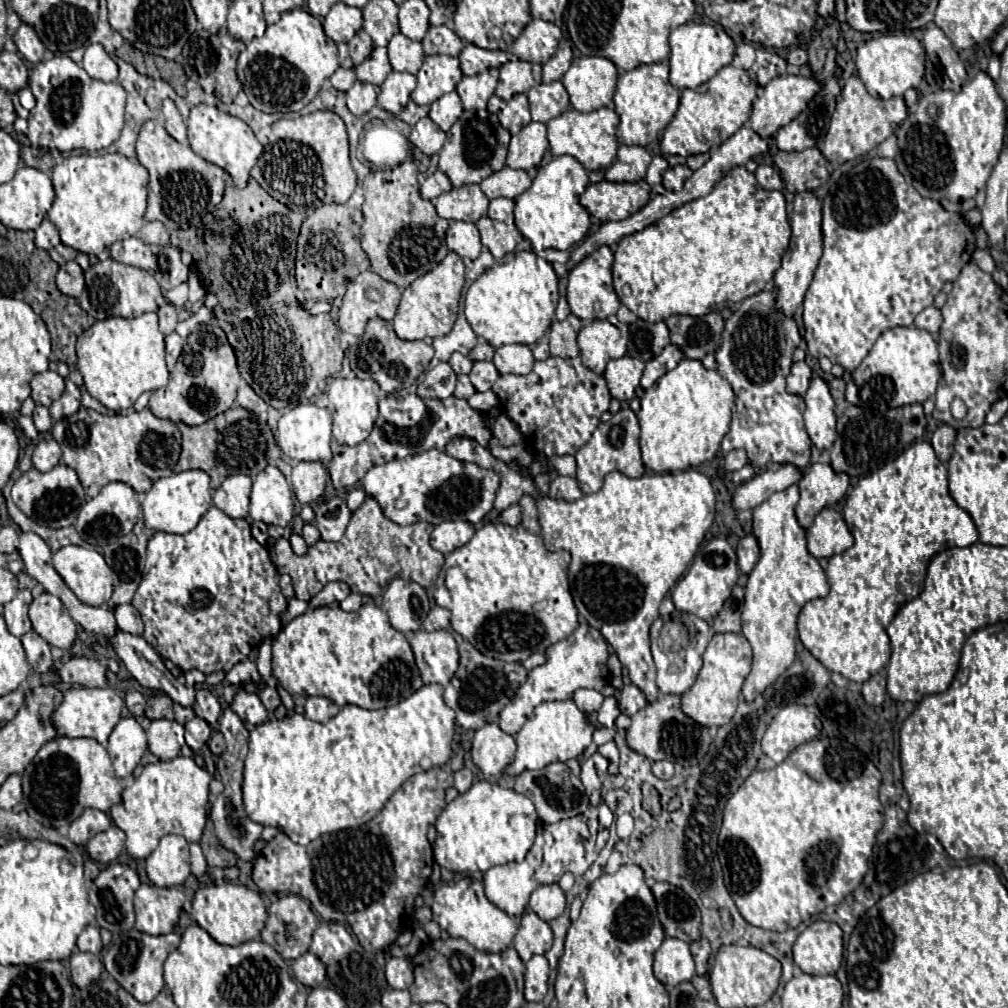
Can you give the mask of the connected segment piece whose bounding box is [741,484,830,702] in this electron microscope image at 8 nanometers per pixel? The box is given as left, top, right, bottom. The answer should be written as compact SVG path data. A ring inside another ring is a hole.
M792 484L782 492L774 492L766 502L752 510L754 536L760 544L760 560L748 574L746 600L741 612L741 632L754 650L752 672L742 688L746 702L752 702L758 694L762 694L794 662L798 614L806 602L822 598L830 590L822 566L806 548L806 530L798 524L794 514L796 504L798 486Z

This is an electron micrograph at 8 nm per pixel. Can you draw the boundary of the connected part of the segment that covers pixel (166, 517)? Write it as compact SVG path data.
M186 470L180 474L172 474L168 478L156 480L150 492L146 492L142 500L144 510L144 524L152 530L162 530L170 534L186 534L190 532L200 518L210 508L210 476L204 470Z

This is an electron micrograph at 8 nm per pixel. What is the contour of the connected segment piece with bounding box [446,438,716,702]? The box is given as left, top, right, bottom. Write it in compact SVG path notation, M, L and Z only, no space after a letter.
M456 438L446 446L446 454L460 462L474 462L482 468L494 470L500 476L500 488L496 492L494 508L504 510L508 506L528 494L536 500L542 540L548 550L568 550L572 554L568 580L574 596L574 604L578 612L588 620L588 624L608 640L608 644L618 654L622 666L628 668L630 682L638 686L648 702L658 698L656 686L656 668L650 654L650 624L658 616L660 602L668 594L668 590L676 584L676 580L684 574L694 554L698 552L700 542L704 540L706 530L714 522L714 490L710 480L698 470L682 470L676 474L644 474L642 478L628 478L622 472L610 472L604 478L604 486L594 494L584 494L580 500L566 502L548 496L540 496L534 486L534 478L530 470L522 470L516 462L502 462L488 448L482 448L476 440Z

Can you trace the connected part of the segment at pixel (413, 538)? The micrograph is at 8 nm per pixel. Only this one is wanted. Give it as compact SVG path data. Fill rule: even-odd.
M368 496L366 502L352 514L342 542L318 540L304 556L296 556L290 542L286 538L280 538L272 550L272 562L276 564L280 574L290 574L296 598L304 602L310 602L328 582L334 580L342 580L350 584L352 592L360 592L372 598L374 592L376 596L380 596L394 578L414 580L420 586L430 588L436 582L440 568L444 566L444 554L436 552L430 546L432 528L434 526L428 522L398 526L390 522L382 514L380 506Z

